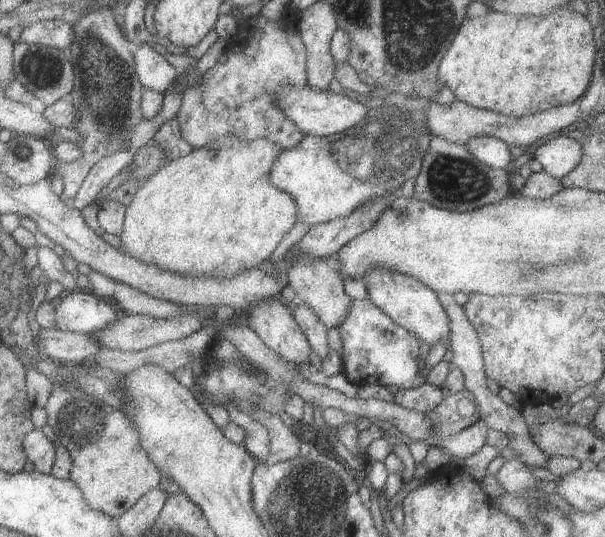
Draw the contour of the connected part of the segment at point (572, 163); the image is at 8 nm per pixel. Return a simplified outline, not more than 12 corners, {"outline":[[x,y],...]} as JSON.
{"outline":[[556,136],[532,156],[561,179],[582,160],[582,144]]}

